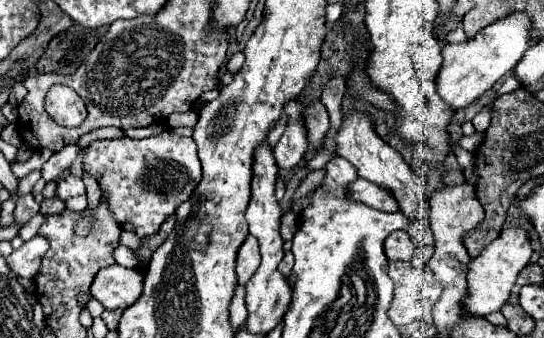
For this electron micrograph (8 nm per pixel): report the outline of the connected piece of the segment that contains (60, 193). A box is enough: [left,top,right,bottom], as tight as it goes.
[57,175,85,201]

